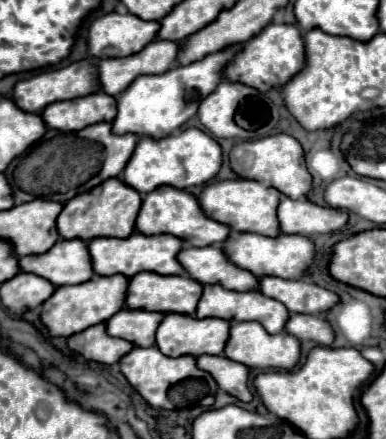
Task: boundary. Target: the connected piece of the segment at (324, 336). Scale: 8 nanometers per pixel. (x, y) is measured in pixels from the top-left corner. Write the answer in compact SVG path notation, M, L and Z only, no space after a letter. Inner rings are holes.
M291 315L285 331L301 341L315 341L319 345L333 345L335 333L323 315Z

